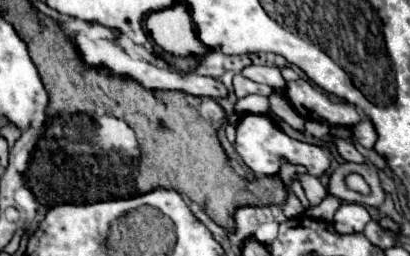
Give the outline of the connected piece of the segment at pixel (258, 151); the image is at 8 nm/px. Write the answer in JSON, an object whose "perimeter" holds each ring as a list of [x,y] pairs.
{"perimeter":[[[243,113],[239,117],[239,123],[237,123],[235,131],[237,131],[237,139],[235,139],[233,147],[239,153],[239,157],[243,159],[243,163],[255,175],[277,175],[279,167],[281,167],[281,161],[287,161],[287,163],[293,163],[293,165],[303,165],[309,171],[309,175],[313,175],[313,177],[321,177],[331,165],[333,155],[331,155],[329,147],[305,143],[305,141],[299,141],[299,139],[291,139],[265,113]]]}

